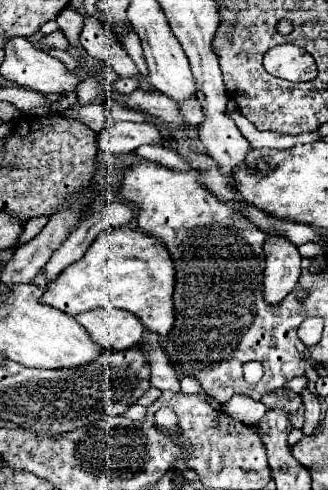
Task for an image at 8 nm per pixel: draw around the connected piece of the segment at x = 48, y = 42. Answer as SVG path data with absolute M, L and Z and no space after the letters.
M55 31L55 33L47 35L47 37L43 37L37 47L43 49L43 51L47 51L47 49L61 49L61 51L67 51L67 49L69 49L69 41L65 39L63 31Z

